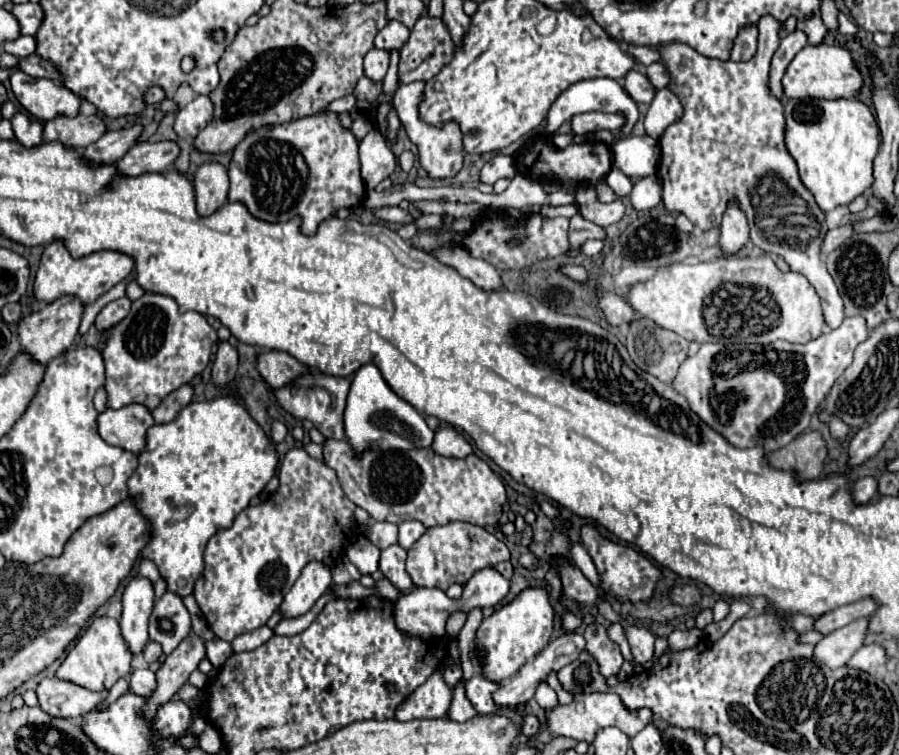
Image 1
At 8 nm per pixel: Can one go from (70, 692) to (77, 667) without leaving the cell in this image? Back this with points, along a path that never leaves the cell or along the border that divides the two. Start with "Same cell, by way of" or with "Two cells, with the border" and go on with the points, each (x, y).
Two cells, with the border (55, 676), (58, 679), (81, 685), (90, 691), (100, 692), (108, 690)

